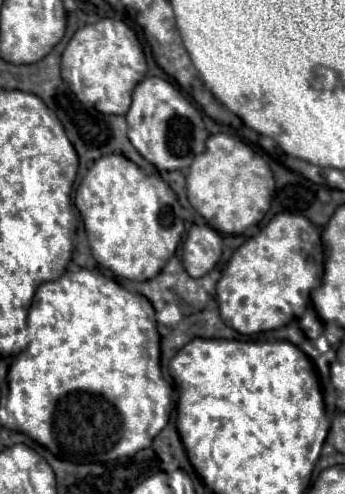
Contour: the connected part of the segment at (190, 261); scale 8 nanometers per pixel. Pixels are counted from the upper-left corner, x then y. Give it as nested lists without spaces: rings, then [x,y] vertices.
[[[192,226],[184,240],[184,270],[192,278],[206,276],[222,256],[222,236],[210,226]]]

